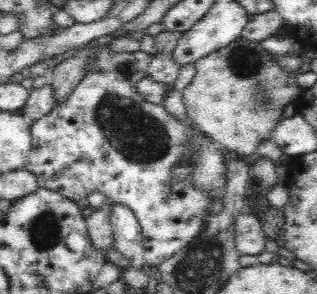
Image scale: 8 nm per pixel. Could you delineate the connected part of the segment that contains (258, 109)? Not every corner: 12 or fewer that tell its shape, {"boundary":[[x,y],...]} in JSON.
{"boundary":[[260,41],[194,64],[187,115],[252,159],[301,89]]}

